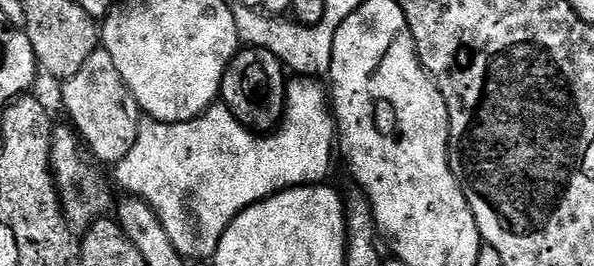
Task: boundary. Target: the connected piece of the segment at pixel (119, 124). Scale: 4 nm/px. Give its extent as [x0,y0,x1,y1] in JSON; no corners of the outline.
[62,47,142,167]

